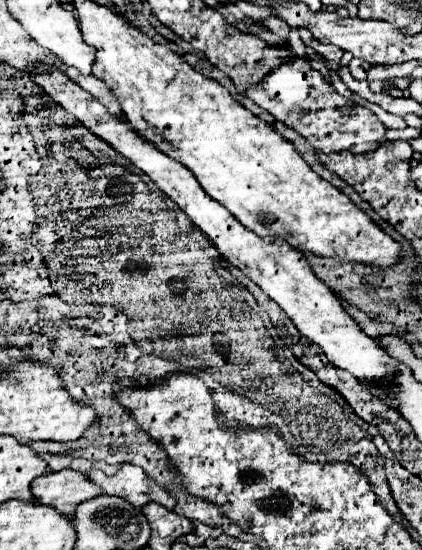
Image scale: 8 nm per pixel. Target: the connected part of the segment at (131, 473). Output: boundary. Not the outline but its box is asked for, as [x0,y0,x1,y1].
[87,464,177,510]

